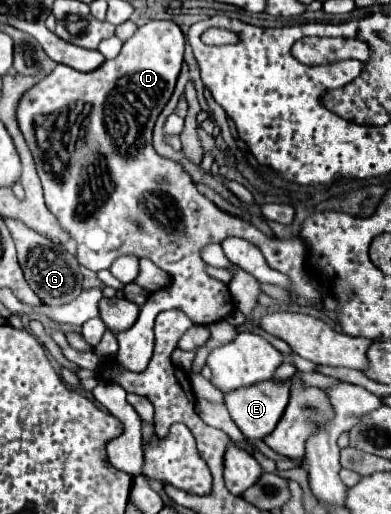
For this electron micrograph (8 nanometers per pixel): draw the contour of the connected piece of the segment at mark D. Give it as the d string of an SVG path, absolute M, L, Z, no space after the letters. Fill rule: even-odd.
M150 21L138 27L138 31L124 43L118 57L106 61L92 73L80 73L76 69L70 69L68 65L56 65L52 73L48 73L42 81L28 89L28 93L24 93L16 109L16 121L34 157L44 187L46 205L52 211L52 215L56 215L62 229L68 235L72 235L78 243L76 259L80 261L80 265L84 265L90 271L100 271L110 269L114 259L118 259L120 255L136 255L140 259L148 257L172 277L172 283L168 287L150 293L148 301L140 308L136 323L128 331L116 335L118 353L114 361L120 367L136 373L144 371L152 357L154 336L151 334L151 327L158 313L168 309L182 309L196 325L210 325L220 319L226 319L228 313L234 311L228 287L208 277L204 271L206 263L200 259L200 249L204 245L222 243L222 239L226 239L228 235L252 241L262 251L266 263L272 269L288 275L288 279L292 281L290 293L296 297L296 305L310 307L318 303L318 291L310 285L306 271L302 267L306 261L306 247L298 237L268 237L262 231L258 231L252 223L228 215L196 189L196 183L192 181L190 173L184 171L180 163L160 157L154 151L154 123L174 93L176 79L182 67L184 43L186 37L182 37L182 31L174 21ZM158 175L164 175L168 183L156 183L154 177Z

